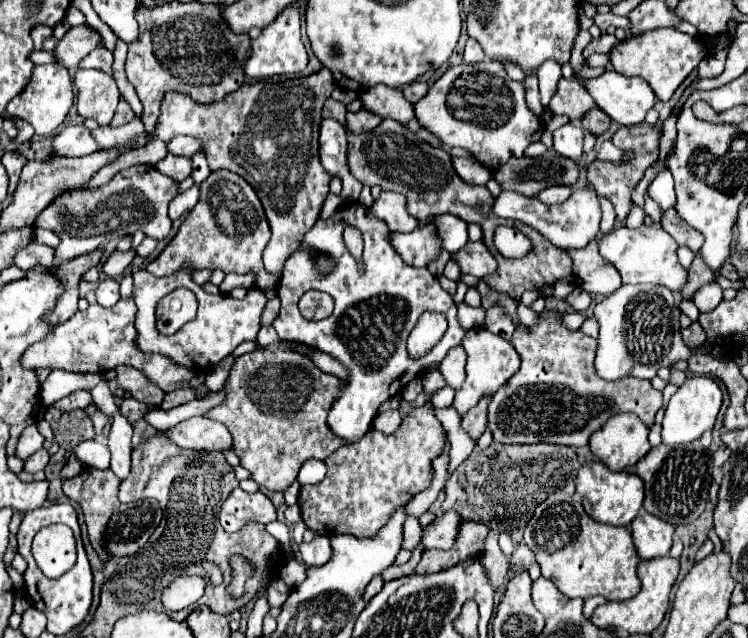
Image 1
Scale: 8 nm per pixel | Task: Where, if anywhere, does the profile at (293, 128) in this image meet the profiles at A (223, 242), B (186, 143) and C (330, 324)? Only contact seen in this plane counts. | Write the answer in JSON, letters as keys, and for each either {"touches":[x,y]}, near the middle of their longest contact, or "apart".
{"A":{"touches":[263,209]},"B":{"touches":[193,137]},"C":{"touches":[290,257]}}

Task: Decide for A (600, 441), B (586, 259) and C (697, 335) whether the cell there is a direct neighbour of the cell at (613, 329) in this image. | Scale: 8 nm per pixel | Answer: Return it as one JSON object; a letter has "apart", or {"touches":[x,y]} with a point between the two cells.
{"A":"apart","B":{"touches":[611,293]},"C":{"touches":[684,343]}}

